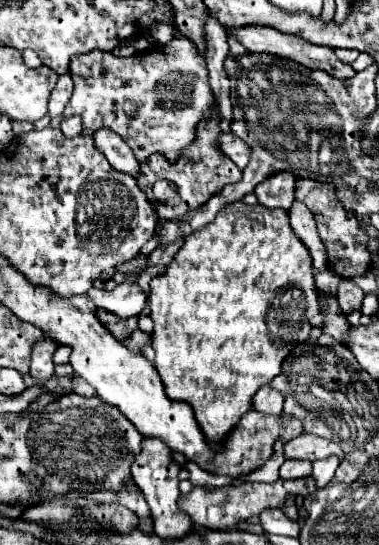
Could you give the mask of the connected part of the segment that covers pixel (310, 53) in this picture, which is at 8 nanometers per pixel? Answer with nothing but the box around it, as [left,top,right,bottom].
[228,25,354,79]

